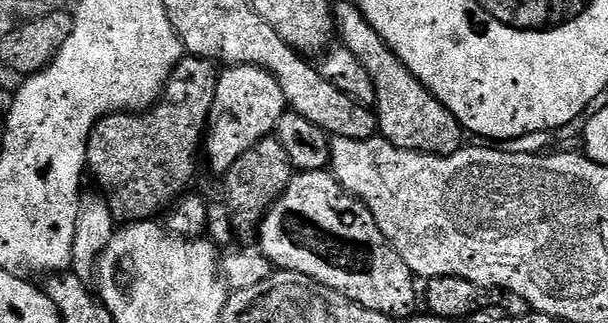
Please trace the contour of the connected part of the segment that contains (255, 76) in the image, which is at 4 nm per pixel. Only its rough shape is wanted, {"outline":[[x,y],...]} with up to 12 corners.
{"outline":[[266,69],[219,72],[202,140],[223,177],[289,110]]}

